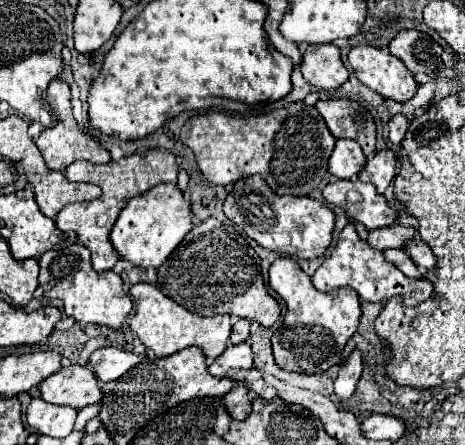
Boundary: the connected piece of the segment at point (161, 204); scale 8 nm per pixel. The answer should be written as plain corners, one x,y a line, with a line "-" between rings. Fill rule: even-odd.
157,185
151,191
133,197
127,207
121,211
119,219
111,231
113,249
123,261
133,263
135,267
161,267
161,263
171,255
171,251
183,241
191,231
191,209
177,185

